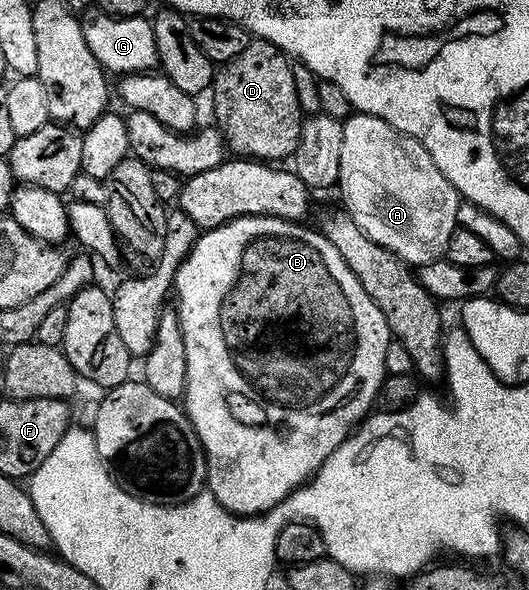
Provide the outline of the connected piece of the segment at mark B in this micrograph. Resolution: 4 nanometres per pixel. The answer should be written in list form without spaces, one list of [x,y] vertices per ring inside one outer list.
[[[243,215],[220,227],[209,227],[196,240],[176,273],[175,306],[178,308],[182,339],[186,345],[186,389],[182,406],[196,430],[208,462],[207,488],[233,515],[258,515],[268,511],[278,506],[290,492],[308,482],[326,461],[326,457],[330,457],[334,449],[338,449],[338,445],[342,445],[342,441],[346,441],[373,410],[376,394],[386,374],[386,349],[390,342],[386,317],[382,317],[378,305],[374,305],[366,289],[362,289],[358,277],[350,273],[338,249],[334,249],[334,245],[330,245],[330,241],[319,230],[312,228],[311,231],[304,225],[300,221],[279,219],[273,215]]]

